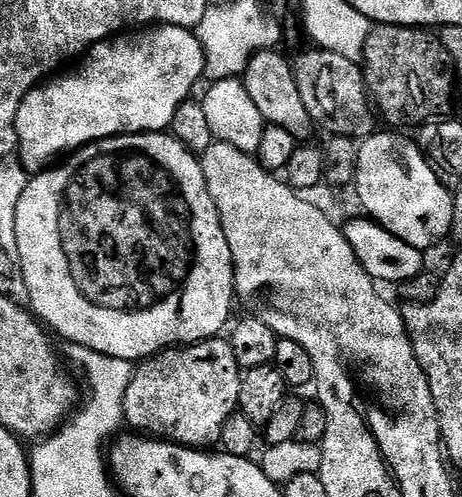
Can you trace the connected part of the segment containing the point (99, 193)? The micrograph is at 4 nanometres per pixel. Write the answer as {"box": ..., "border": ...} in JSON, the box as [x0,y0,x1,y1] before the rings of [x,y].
{"box":[16,132,236,363],"border":[[[169,132],[118,134],[115,138],[89,142],[81,150],[73,151],[58,165],[35,173],[27,181],[20,196],[20,204],[16,204],[16,257],[22,268],[24,294],[30,297],[29,309],[55,335],[58,333],[60,337],[67,338],[67,343],[133,363],[152,358],[163,350],[181,348],[196,342],[204,342],[208,338],[219,337],[227,329],[231,321],[230,313],[234,310],[234,302],[236,303],[234,261],[228,248],[228,240],[224,236],[218,209],[204,180],[199,155],[191,152],[184,144],[180,144],[180,140],[176,140]]]}

